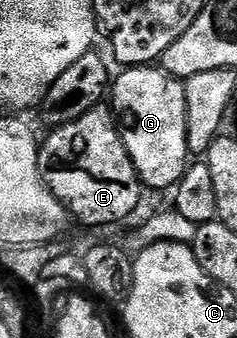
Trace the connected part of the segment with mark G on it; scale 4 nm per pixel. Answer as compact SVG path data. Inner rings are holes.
M128 66L121 72L124 73L115 77L110 88L110 107L141 185L168 188L179 184L190 163L184 81L159 66Z

